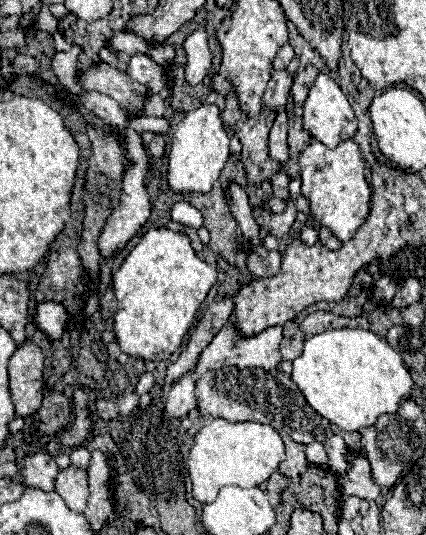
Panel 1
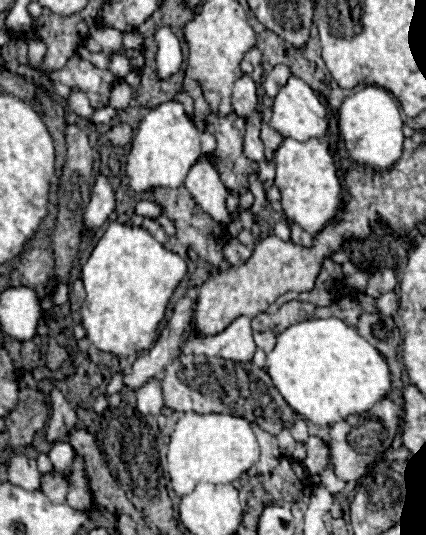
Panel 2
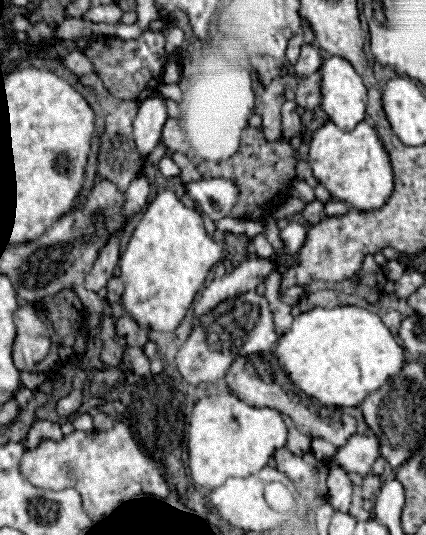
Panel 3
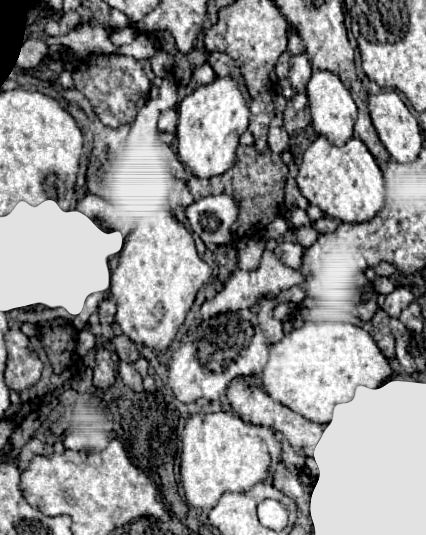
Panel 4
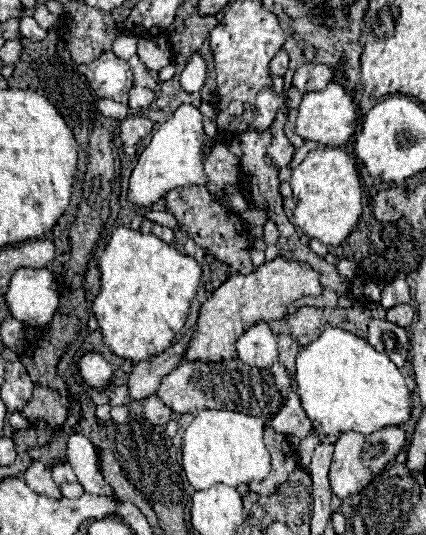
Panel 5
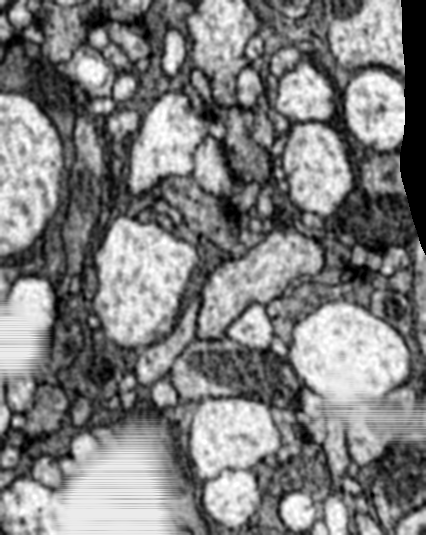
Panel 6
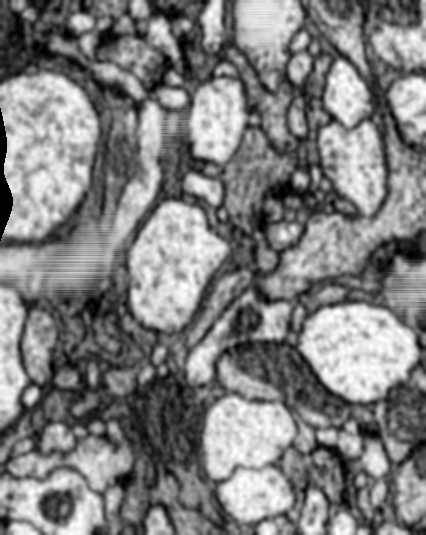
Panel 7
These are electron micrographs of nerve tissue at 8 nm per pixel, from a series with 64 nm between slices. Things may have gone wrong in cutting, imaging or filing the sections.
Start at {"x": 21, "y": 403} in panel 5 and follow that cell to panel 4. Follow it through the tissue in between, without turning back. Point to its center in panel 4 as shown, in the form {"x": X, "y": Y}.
{"x": 24, "y": 368}

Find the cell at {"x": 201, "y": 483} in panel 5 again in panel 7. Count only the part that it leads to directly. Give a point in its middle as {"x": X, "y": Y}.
{"x": 235, "y": 432}

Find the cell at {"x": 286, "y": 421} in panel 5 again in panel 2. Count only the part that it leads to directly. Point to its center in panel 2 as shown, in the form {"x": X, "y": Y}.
{"x": 300, "y": 432}

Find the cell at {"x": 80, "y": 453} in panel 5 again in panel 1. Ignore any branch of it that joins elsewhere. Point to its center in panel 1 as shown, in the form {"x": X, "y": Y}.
{"x": 81, "y": 457}

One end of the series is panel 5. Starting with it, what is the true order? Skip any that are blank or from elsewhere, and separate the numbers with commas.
5, 6, 2, 1, 7, 3, 4

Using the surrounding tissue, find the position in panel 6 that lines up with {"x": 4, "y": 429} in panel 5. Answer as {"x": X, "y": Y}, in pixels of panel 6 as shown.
{"x": 12, "y": 434}

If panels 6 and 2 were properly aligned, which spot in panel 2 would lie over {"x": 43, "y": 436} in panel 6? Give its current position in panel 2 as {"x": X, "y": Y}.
{"x": 24, "y": 443}

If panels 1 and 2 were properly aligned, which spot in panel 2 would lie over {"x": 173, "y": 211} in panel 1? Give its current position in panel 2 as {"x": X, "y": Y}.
{"x": 138, "y": 203}

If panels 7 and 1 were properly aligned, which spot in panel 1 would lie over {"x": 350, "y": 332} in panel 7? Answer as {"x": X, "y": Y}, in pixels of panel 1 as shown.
{"x": 335, "y": 357}

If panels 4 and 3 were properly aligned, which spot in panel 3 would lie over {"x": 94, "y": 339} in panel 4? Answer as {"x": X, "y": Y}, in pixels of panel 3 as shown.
{"x": 102, "y": 318}

